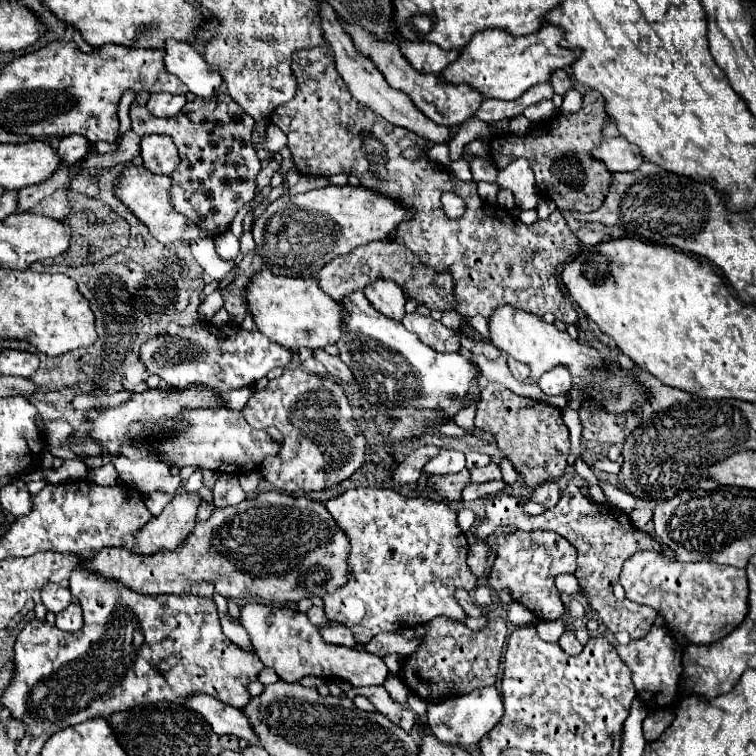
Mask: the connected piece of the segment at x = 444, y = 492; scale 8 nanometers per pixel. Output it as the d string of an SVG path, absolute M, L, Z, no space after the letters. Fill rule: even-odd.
M462 469L456 475L430 475L428 487L436 491L444 501L460 501L464 487L470 483L470 469Z

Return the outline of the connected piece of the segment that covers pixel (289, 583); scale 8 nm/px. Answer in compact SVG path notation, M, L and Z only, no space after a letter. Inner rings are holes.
M258 493L256 497L244 499L234 507L214 509L208 521L200 521L186 541L174 551L156 551L152 555L140 555L132 549L102 549L98 555L88 559L90 567L104 573L110 579L122 581L126 587L144 595L182 595L194 593L212 597L220 593L224 597L260 597L274 603L292 603L304 597L322 597L334 593L338 587L348 583L348 555L350 539L328 513L324 503L310 497L294 497L288 493Z

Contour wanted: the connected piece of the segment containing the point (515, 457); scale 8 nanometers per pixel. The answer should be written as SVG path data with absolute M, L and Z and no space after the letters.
M488 383L484 385L480 401L476 405L474 425L484 431L490 431L496 437L500 453L512 461L514 469L524 477L526 485L555 481L565 473L570 439L560 409L514 395L510 389L498 383Z

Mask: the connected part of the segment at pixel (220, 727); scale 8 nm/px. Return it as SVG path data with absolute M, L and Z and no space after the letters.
M194 695L186 705L198 711L218 735L236 735L238 739L246 739L250 743L258 741L258 733L242 709L220 703L210 695Z

